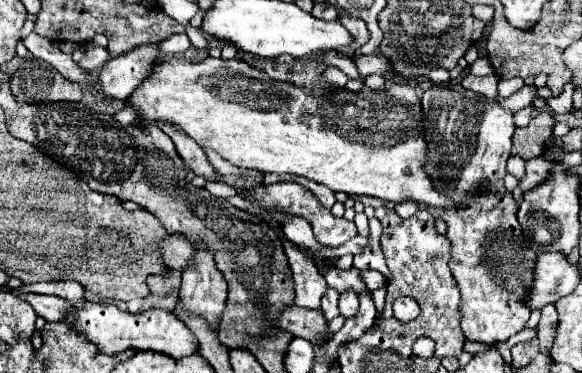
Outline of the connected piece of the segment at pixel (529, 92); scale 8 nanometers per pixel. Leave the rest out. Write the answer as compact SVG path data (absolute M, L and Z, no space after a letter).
M525 85L521 90L506 99L498 97L498 102L505 109L515 113L530 105L537 98L536 89L535 85Z

